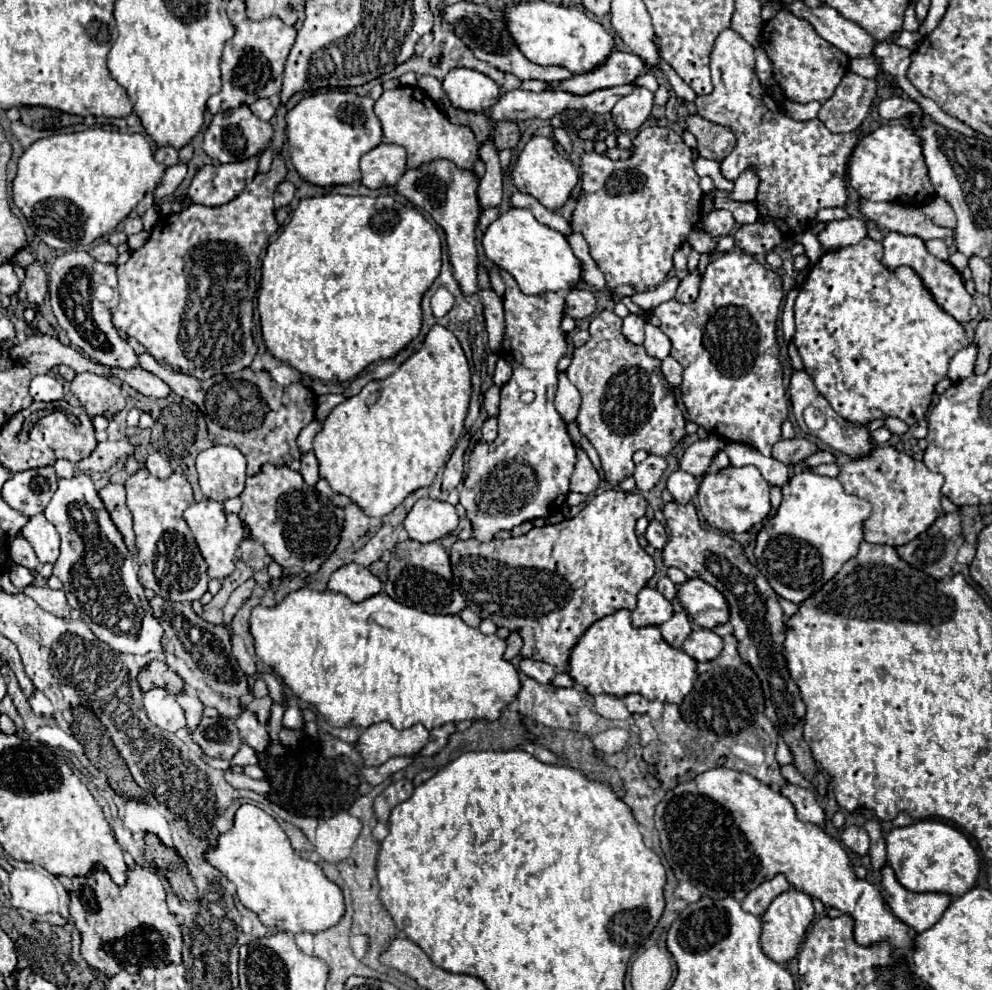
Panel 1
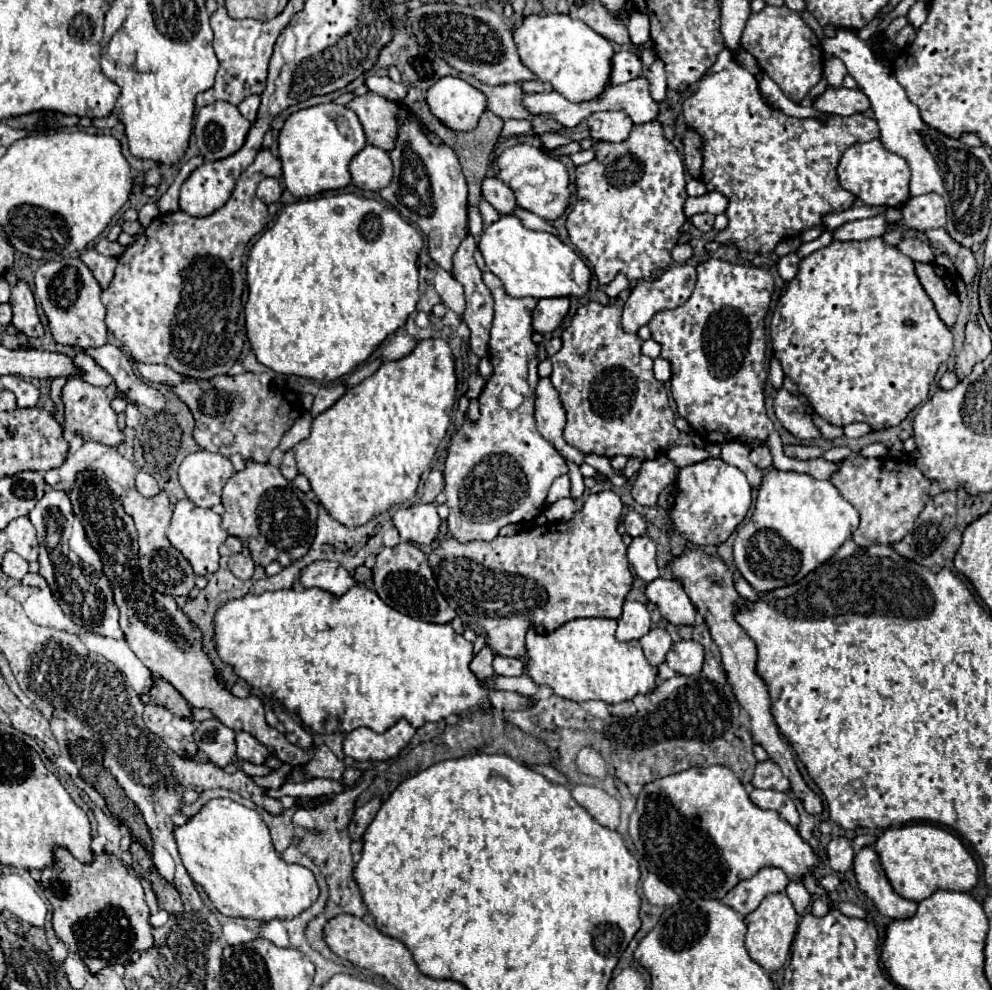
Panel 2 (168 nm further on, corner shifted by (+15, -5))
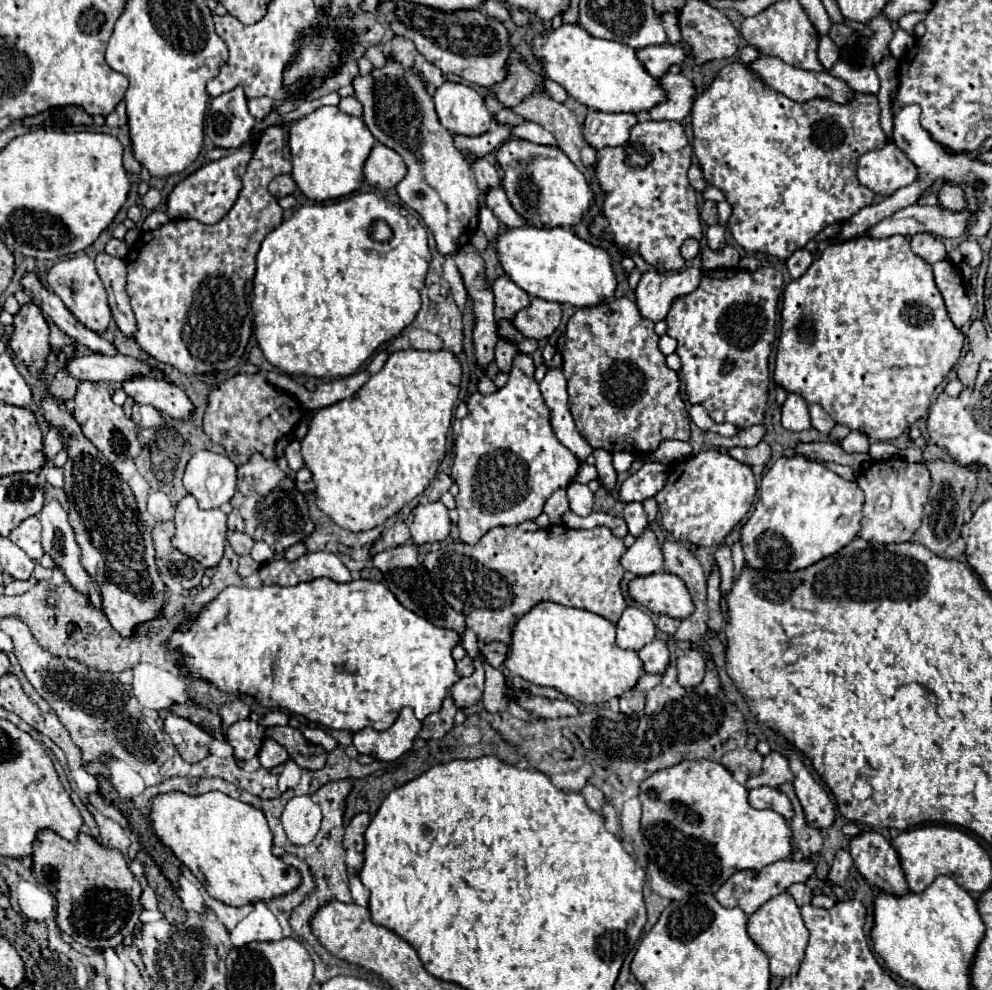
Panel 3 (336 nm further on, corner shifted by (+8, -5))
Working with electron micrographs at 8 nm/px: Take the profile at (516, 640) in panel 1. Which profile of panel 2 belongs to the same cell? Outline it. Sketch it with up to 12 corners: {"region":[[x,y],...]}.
{"region":[[486,645],[470,661],[476,677],[494,675],[494,651]]}

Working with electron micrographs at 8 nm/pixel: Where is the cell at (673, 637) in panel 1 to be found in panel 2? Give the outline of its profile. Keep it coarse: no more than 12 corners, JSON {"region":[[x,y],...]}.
{"region":[[656,627],[640,639],[648,663],[664,663],[672,639]]}

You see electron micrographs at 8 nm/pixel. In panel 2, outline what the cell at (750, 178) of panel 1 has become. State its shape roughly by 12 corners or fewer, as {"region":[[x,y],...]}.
{"region":[[706,193],[688,197],[684,213],[720,215],[728,207],[722,193]]}

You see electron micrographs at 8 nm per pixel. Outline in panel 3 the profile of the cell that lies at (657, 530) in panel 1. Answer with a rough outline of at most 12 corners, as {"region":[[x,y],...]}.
{"region":[[637,501],[625,507],[623,519],[633,537],[639,537],[647,513]]}

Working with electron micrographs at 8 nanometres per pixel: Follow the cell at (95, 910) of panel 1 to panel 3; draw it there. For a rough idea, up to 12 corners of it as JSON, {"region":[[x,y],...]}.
{"region":[[41,831],[33,871],[57,925],[91,949],[139,929],[121,851]]}

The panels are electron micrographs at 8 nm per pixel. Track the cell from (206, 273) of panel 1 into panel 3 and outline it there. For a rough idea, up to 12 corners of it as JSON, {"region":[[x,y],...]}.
{"region":[[267,127],[231,211],[173,219],[127,255],[141,351],[185,375],[233,369],[245,283],[283,209]]}

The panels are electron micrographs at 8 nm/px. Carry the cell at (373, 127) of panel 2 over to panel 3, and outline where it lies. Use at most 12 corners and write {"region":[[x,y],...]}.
{"region":[[355,97],[341,99],[343,113],[363,117],[363,105]]}

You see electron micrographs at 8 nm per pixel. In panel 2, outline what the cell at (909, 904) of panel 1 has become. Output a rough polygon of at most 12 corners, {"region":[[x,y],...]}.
{"region":[[874,847],[854,855],[858,887],[888,919],[916,913],[916,901],[900,897]]}

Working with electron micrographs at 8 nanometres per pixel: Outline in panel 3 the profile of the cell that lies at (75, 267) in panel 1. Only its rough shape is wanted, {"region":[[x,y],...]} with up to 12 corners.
{"region":[[87,255],[47,271],[51,291],[79,323],[103,333],[107,291]]}

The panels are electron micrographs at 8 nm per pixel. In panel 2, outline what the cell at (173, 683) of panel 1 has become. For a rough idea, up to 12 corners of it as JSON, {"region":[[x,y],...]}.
{"region":[[156,679],[142,703],[168,707],[192,721],[192,707],[168,681]]}

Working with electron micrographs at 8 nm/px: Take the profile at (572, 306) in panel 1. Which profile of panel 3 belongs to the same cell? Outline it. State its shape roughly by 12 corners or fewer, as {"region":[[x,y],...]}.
{"region":[[531,299],[513,325],[531,339],[547,339],[561,323],[559,303]]}

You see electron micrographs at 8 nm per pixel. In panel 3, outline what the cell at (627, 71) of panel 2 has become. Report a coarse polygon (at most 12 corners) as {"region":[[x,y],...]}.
{"region":[[651,45],[637,59],[661,77],[685,57],[683,45]]}

